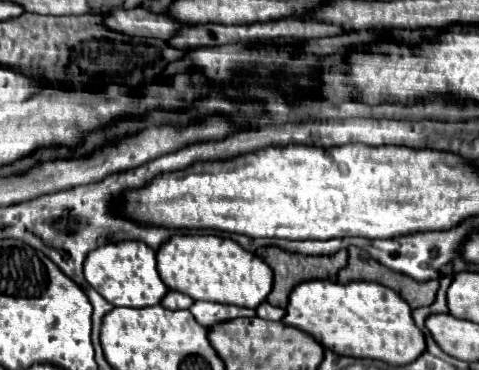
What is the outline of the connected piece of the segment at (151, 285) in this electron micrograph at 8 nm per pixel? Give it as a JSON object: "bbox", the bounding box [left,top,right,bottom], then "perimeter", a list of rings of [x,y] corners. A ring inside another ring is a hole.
{"bbox":[84,241,168,307],"perimeter":[[[122,241],[94,249],[84,261],[84,277],[114,307],[152,307],[168,293],[156,271],[156,251],[140,241]]]}

